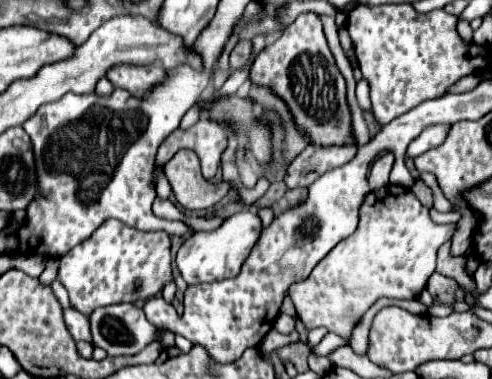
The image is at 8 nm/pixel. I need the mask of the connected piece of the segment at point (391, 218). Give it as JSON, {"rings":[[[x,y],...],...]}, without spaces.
{"rings":[[[387,184],[379,190],[373,190],[365,196],[361,208],[359,208],[359,226],[357,230],[343,240],[343,244],[337,244],[307,276],[307,280],[291,284],[287,290],[287,296],[293,300],[293,306],[297,310],[299,322],[311,330],[311,328],[327,328],[329,332],[335,332],[345,342],[349,342],[355,322],[363,318],[363,314],[371,308],[371,304],[381,298],[389,296],[396,299],[417,298],[425,286],[429,276],[435,272],[435,258],[441,244],[449,242],[457,230],[457,224],[435,224],[429,218],[429,210],[419,204],[419,198],[403,186]]]}

